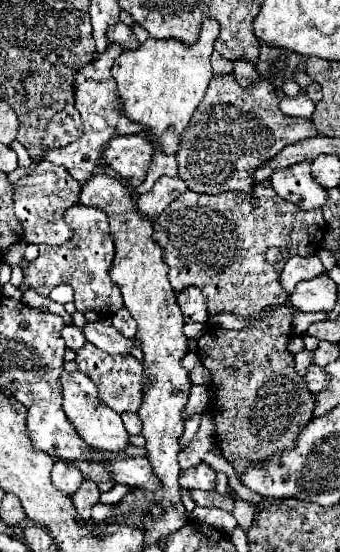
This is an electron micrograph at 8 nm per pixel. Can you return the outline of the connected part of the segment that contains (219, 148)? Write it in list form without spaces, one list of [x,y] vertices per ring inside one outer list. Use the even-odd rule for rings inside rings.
[[[233,72],[215,74],[211,78],[211,84],[207,88],[203,102],[199,104],[199,108],[195,110],[195,114],[191,118],[191,124],[181,134],[181,146],[177,152],[179,178],[189,186],[189,190],[201,192],[201,194],[219,194],[225,190],[251,192],[251,188],[253,188],[251,174],[257,166],[265,164],[269,158],[273,158],[277,152],[281,152],[287,144],[295,144],[303,138],[309,138],[315,134],[317,132],[315,132],[315,126],[311,120],[285,116],[279,110],[279,98],[277,98],[273,86],[267,84],[267,80],[257,78],[255,84],[251,84],[251,88],[243,88],[235,80]]]

